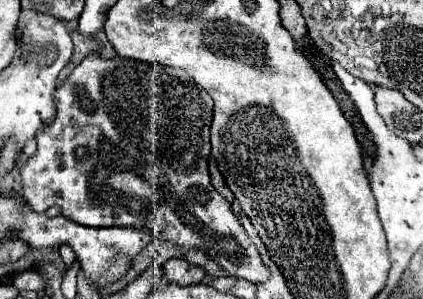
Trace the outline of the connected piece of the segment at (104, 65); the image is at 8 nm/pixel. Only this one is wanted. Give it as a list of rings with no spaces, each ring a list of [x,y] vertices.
[[[91,53],[57,87],[57,93],[53,95],[53,101],[55,101],[55,109],[57,109],[55,119],[49,125],[43,125],[41,131],[37,131],[37,151],[35,151],[33,157],[27,159],[27,163],[21,169],[23,187],[19,189],[19,195],[25,199],[25,203],[33,211],[43,213],[45,209],[57,205],[67,219],[73,219],[79,225],[87,225],[87,227],[135,227],[135,229],[149,229],[157,243],[165,241],[165,243],[171,243],[171,245],[177,245],[177,247],[205,251],[209,255],[209,259],[213,259],[225,271],[225,275],[229,275],[229,277],[245,279],[245,281],[251,281],[251,283],[261,283],[261,281],[265,281],[269,277],[269,271],[265,269],[257,249],[255,249],[255,253],[249,253],[251,241],[249,241],[245,229],[241,227],[239,219],[233,215],[229,203],[223,201],[223,197],[211,185],[207,161],[209,161],[209,151],[211,151],[209,127],[211,127],[211,115],[213,115],[213,99],[189,75],[185,75],[181,69],[173,69],[173,67],[161,67],[161,65],[153,65],[153,63],[129,61],[129,59],[123,59],[123,57],[101,59],[97,53]]]

